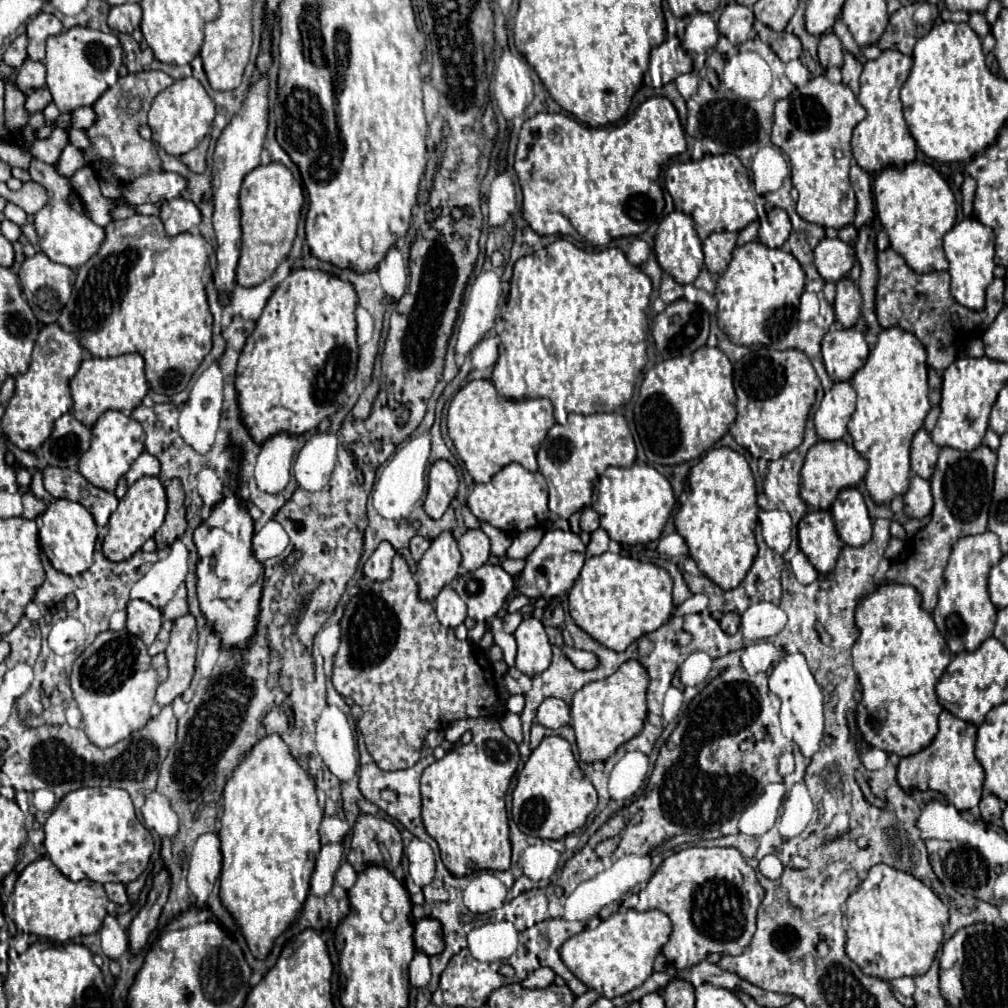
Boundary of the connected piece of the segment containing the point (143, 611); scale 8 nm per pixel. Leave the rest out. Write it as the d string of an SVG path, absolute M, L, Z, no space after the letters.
M131 600L127 604L127 630L141 638L147 646L155 640L161 622L163 622L161 610L153 608L151 604L143 600Z

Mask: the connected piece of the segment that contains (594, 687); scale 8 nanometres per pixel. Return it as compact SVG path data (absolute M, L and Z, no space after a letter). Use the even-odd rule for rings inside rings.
M627 660L619 666L619 670L603 680L595 680L585 684L575 692L571 702L573 730L577 736L579 758L583 762L605 762L615 754L615 750L627 740L635 738L643 730L643 722L647 716L647 684L649 674L639 660Z

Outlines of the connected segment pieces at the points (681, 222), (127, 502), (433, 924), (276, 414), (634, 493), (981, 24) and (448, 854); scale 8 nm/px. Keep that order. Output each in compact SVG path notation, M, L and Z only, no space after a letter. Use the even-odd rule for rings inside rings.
M675 210L659 224L655 256L659 266L679 284L695 282L703 268L703 250L689 216Z
M145 476L141 480L137 480L127 494L119 500L117 510L111 514L109 522L107 522L107 536L103 538L103 554L107 560L111 562L121 562L131 558L163 524L165 518L165 510L167 510L167 496L165 496L165 488L159 482L159 478L155 476Z
M425 916L415 924L415 948L425 952L427 956L435 956L443 952L445 944L441 934L441 922L437 918Z
M293 270L289 278L285 278L283 284L273 292L263 310L263 316L257 320L253 334L247 338L235 380L241 422L253 442L263 444L281 432L291 436L305 434L343 406L347 386L355 378L357 368L355 308L357 296L353 286L349 282L341 282L335 276L327 276L327 272L321 270Z
M629 466L629 468L607 468L599 476L597 502L593 510L601 516L601 528L607 530L609 538L619 544L647 544L661 536L667 518L671 516L675 496L669 480L659 474L653 466Z
M979 12L971 14L971 18L969 18L969 22L967 22L967 24L977 32L977 36L979 36L979 38L983 38L985 34L989 34L989 24L987 24L985 16L983 16L983 14L979 14Z
M477 718L465 720L465 730L473 732L473 740L457 748L459 756L445 754L445 758L433 762L421 776L421 796L423 796L423 824L427 834L439 844L441 860L447 870L461 878L479 870L509 870L511 864L511 842L509 822L505 810L505 790L517 770L519 750L517 744L505 736L497 718Z

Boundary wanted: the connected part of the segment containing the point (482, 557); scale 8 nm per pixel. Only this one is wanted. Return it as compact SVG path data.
M467 530L461 538L459 538L459 550L461 550L461 566L467 572L473 572L477 568L481 568L489 556L491 556L491 546L489 546L489 538L481 532L481 530Z

